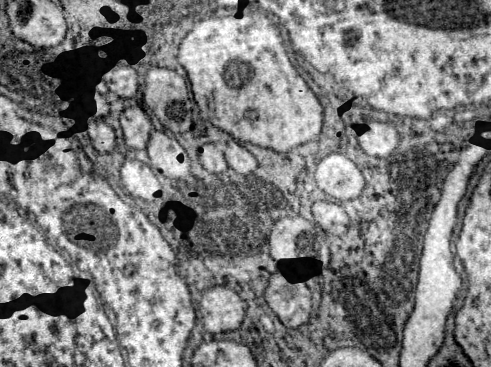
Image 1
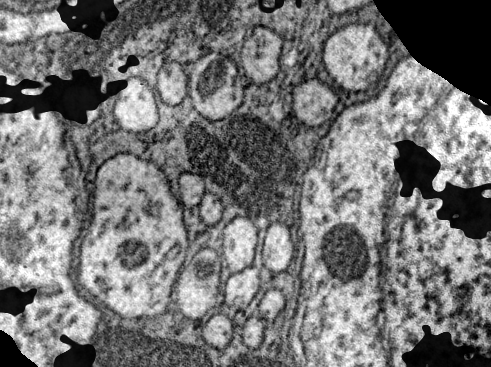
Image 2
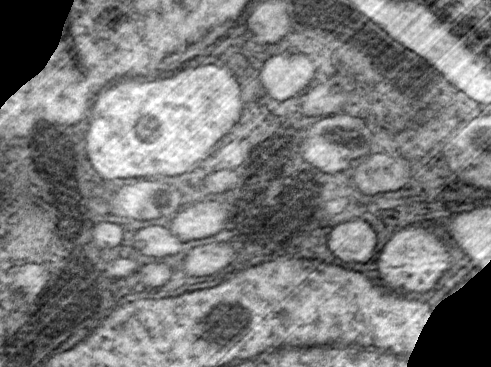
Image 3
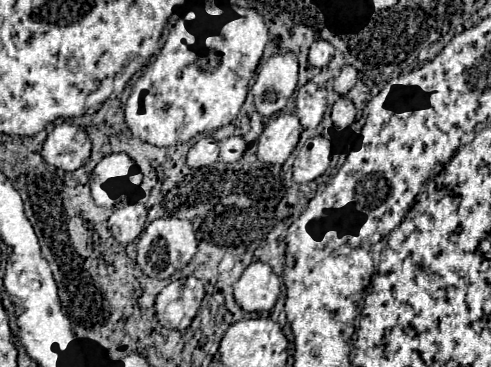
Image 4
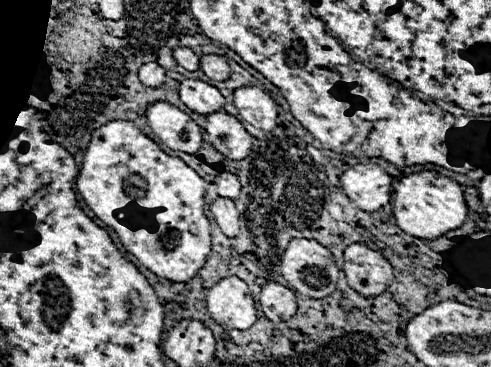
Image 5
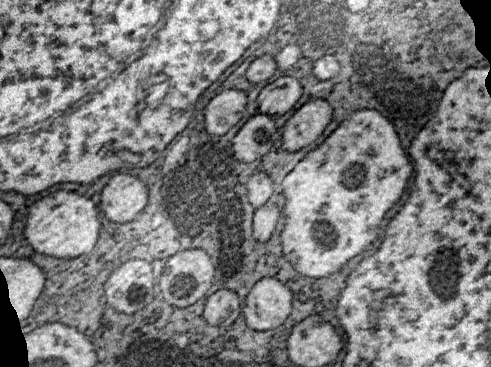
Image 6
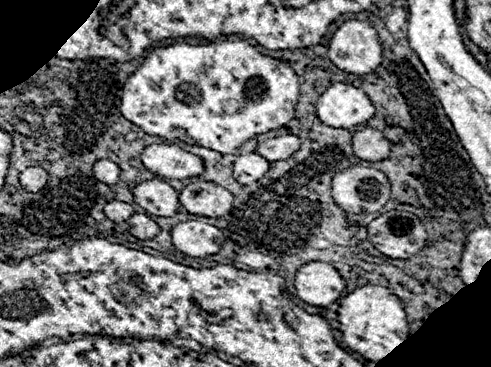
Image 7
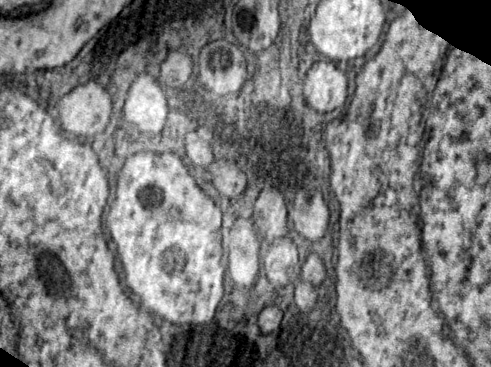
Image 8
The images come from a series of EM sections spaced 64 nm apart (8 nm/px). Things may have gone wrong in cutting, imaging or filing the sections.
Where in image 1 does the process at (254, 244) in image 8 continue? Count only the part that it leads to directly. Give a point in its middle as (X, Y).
(169, 96)

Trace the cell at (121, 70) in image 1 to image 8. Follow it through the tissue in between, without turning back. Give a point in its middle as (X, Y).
(268, 316)

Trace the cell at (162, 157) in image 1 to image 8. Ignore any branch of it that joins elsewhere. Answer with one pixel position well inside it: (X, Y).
(269, 210)

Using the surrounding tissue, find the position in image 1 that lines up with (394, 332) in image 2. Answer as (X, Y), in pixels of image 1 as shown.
(1, 209)

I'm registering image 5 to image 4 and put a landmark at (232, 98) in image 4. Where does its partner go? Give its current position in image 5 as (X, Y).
(175, 169)

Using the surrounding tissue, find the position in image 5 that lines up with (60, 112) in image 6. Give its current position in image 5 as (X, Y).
(422, 94)

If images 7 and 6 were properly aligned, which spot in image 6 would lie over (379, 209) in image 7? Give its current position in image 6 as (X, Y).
(158, 288)

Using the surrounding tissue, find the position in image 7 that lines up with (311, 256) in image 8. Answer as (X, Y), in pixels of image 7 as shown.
(159, 229)

